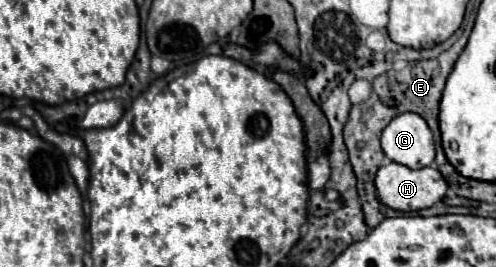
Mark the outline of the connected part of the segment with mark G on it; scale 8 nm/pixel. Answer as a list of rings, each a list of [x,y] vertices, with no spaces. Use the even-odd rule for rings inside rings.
[[[399,113],[393,117],[383,129],[381,147],[391,161],[411,169],[421,169],[435,161],[433,133],[417,113]]]

